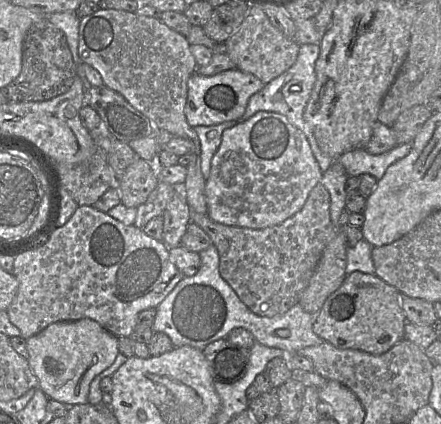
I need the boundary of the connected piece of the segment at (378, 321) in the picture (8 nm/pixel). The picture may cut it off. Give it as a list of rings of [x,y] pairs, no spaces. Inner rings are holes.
[[[355,271],[346,276],[342,285],[326,299],[314,316],[313,331],[337,348],[357,349],[381,355],[404,338],[406,323],[407,319],[401,307],[401,293],[375,274]]]

